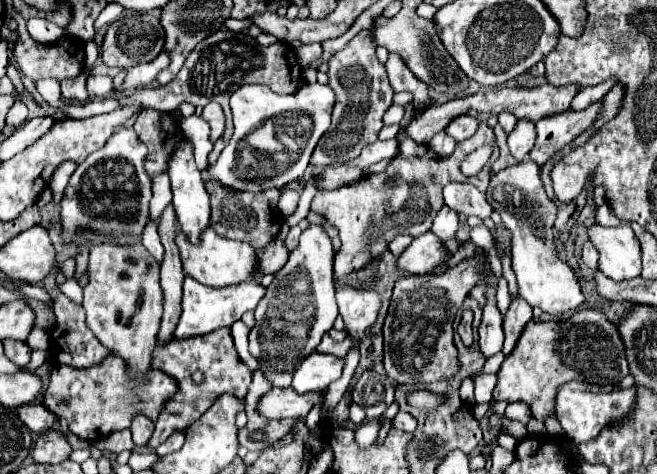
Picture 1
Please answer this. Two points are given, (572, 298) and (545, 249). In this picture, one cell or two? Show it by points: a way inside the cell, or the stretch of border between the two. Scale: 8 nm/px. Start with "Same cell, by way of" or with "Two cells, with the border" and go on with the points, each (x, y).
Same cell, by way of (544, 277)

